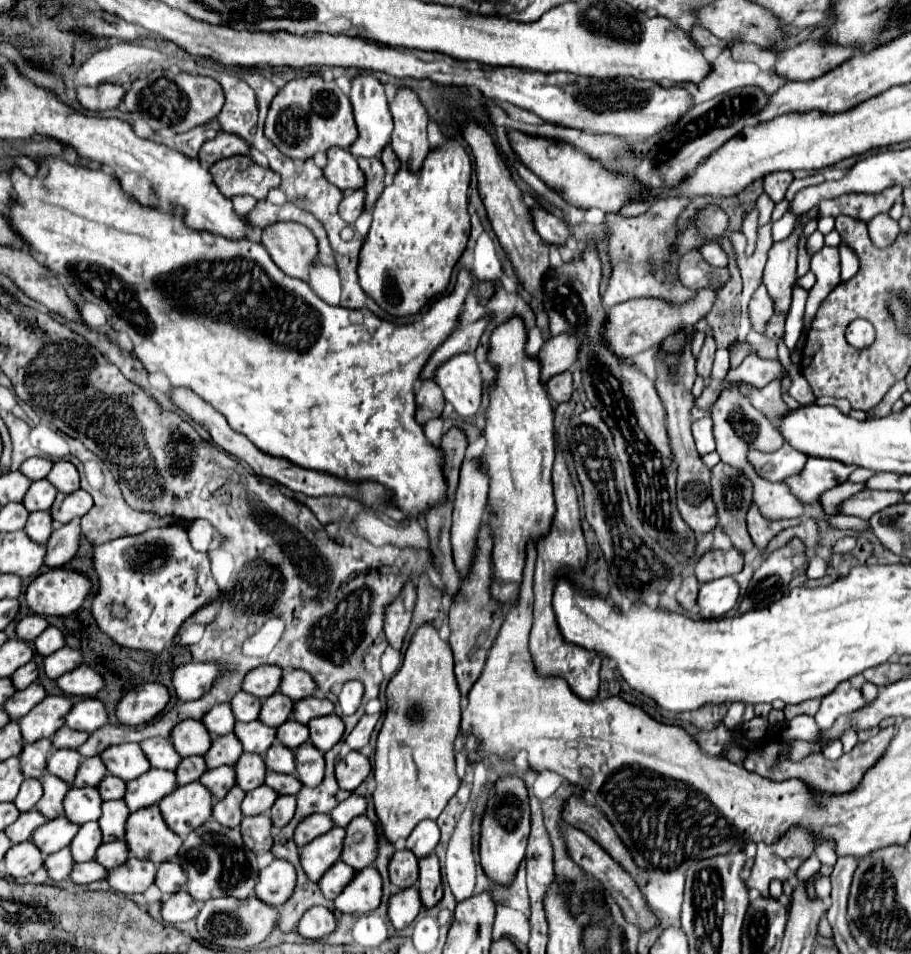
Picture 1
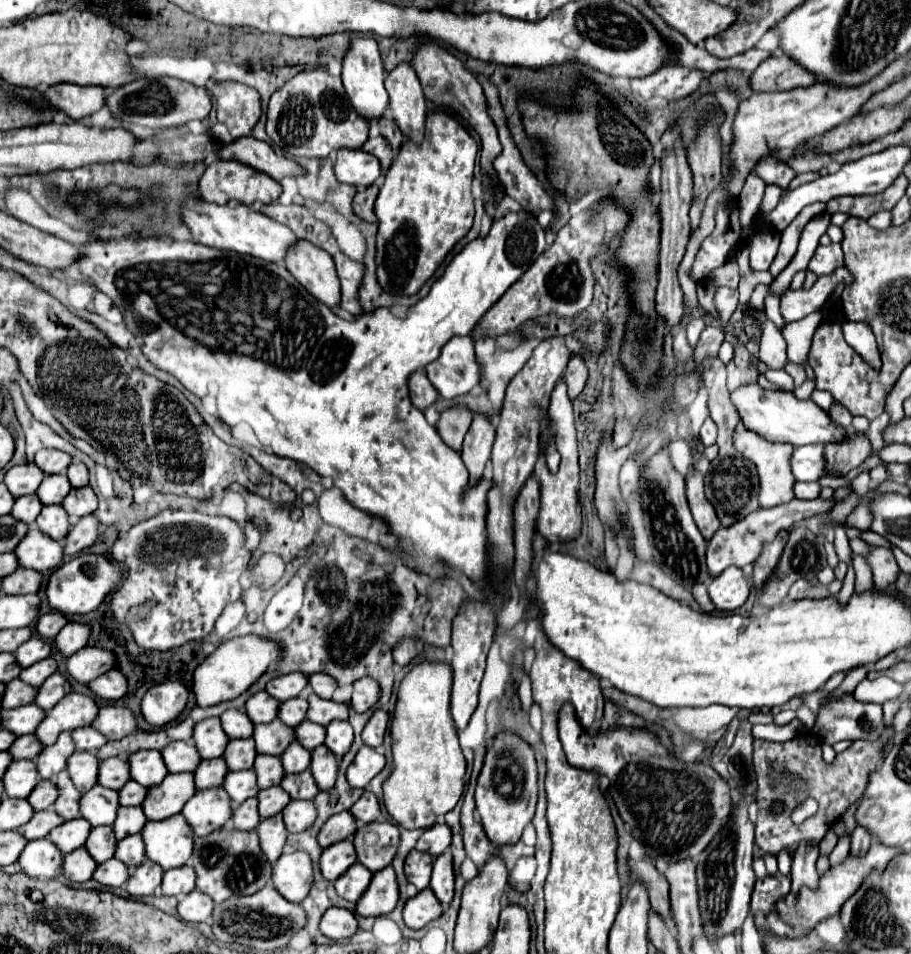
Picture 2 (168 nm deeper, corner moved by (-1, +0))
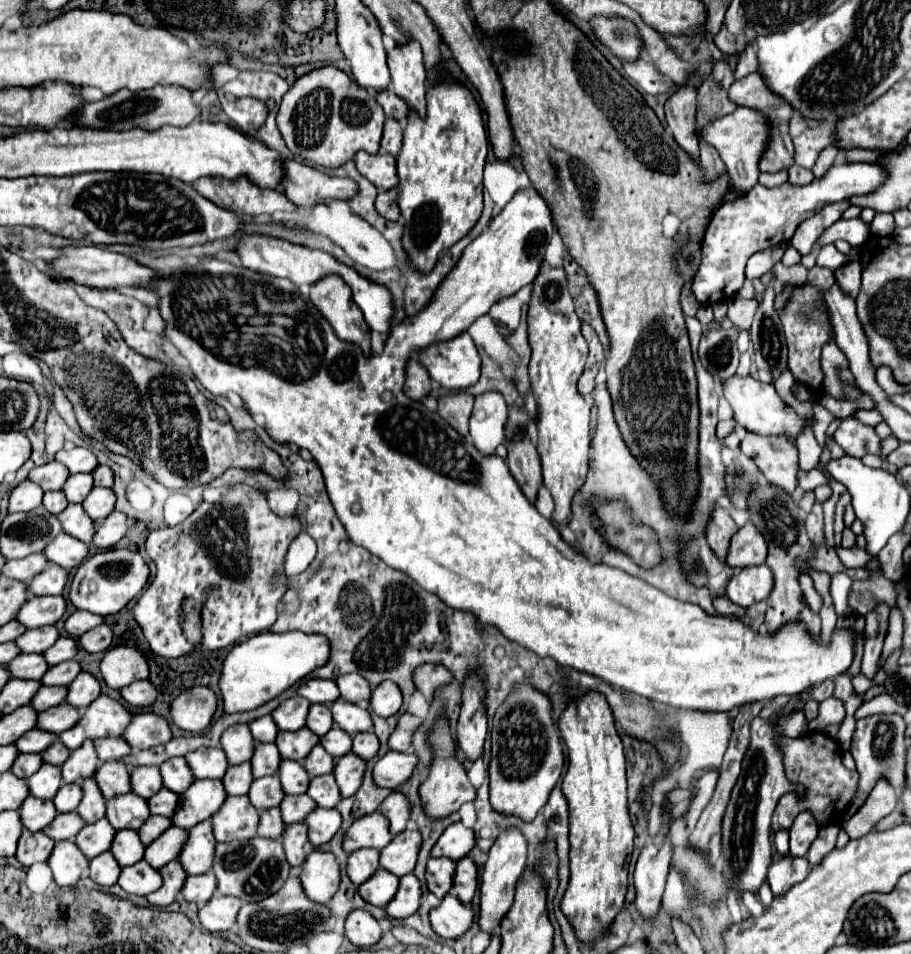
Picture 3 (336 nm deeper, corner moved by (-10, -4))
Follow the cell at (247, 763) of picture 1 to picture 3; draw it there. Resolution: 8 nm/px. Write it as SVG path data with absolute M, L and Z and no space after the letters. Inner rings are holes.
M283 759L281 765L279 765L279 769L277 769L277 775L279 775L279 781L281 781L283 793L299 795L299 793L305 793L307 791L309 775L307 775L307 771L303 769L301 763Z

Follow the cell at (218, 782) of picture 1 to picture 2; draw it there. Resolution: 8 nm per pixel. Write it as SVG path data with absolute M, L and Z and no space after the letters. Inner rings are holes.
M230 771L226 781L224 781L226 793L232 797L232 803L238 807L246 799L258 795L258 785L256 785L256 773L250 771Z

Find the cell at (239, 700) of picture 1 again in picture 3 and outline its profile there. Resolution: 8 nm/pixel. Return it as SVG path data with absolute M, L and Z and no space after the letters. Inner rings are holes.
M289 697L285 699L273 713L273 721L277 723L277 727L281 731L297 731L305 725L305 717L307 717L307 711L309 711L309 701L303 699L303 697Z

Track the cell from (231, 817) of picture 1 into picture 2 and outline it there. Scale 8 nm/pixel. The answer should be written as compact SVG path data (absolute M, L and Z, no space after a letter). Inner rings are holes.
M256 799L244 801L244 803L234 811L232 825L234 825L236 829L252 831L252 829L258 827L258 823L260 823L260 813L258 813L258 801L256 801Z

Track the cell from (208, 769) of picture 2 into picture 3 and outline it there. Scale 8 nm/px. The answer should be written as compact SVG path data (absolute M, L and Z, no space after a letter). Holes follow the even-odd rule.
M247 761L241 763L241 765L231 765L221 781L225 785L227 795L247 795L249 785L253 781L251 765Z

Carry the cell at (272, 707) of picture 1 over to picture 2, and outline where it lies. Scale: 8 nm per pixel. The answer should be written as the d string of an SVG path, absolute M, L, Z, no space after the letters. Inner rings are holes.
M294 697L280 705L278 719L290 727L298 727L306 719L306 711L308 711L308 701L302 697Z

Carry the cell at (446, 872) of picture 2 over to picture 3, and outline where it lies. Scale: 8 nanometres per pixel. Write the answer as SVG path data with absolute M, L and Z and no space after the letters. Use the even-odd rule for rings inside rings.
M471 857L457 861L457 873L453 873L453 893L463 905L469 905L477 889L477 865Z

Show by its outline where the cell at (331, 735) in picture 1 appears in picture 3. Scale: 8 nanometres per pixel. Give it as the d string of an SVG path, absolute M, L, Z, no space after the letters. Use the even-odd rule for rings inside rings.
M365 731L365 733L357 733L353 735L353 747L351 753L355 753L361 759L371 759L375 753L379 751L379 741L375 737L373 731Z

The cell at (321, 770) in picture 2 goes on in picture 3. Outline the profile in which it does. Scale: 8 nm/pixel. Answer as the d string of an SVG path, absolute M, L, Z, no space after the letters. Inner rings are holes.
M347 753L337 759L333 775L341 789L341 797L351 797L359 789L363 771L365 771L365 761L353 753Z

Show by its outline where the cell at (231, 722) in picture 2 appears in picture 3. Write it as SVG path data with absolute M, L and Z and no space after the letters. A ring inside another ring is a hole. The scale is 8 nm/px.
M265 715L265 717L253 719L249 723L249 731L253 733L255 741L259 741L259 743L271 743L271 741L275 741L277 725L273 723L273 719L269 715Z

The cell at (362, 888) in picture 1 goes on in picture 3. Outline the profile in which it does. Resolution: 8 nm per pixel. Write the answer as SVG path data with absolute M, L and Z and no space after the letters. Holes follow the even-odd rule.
M409 873L409 875L401 877L399 881L401 881L401 885L399 885L393 901L389 901L389 905L383 907L389 919L405 919L419 909L421 883L417 881L417 877L413 873Z

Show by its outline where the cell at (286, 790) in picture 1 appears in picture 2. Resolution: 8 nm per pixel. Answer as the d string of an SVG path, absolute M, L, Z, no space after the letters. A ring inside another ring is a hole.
M310 771L286 775L284 781L282 781L282 787L284 787L286 793L290 793L292 799L314 799L320 791Z

